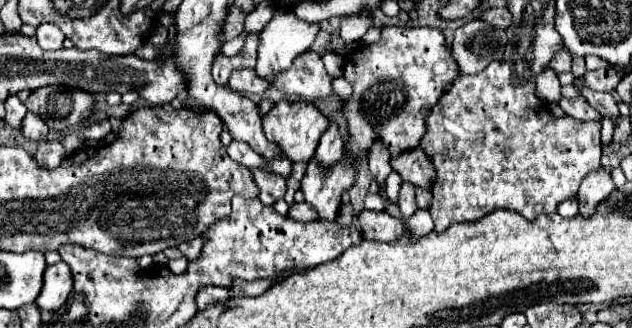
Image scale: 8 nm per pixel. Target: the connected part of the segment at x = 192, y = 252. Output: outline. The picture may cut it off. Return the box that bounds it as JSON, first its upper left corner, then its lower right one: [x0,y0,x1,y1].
[178,236,206,260]

